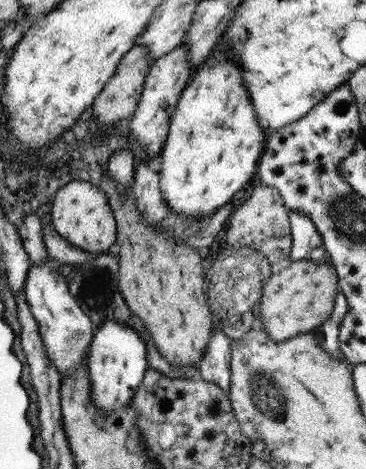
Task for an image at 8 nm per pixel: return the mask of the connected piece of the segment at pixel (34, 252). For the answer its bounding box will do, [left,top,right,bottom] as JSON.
[16,214,49,265]

